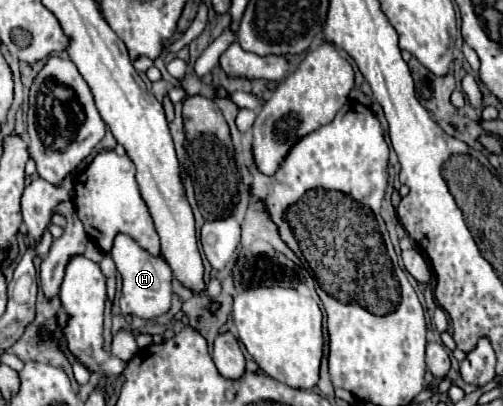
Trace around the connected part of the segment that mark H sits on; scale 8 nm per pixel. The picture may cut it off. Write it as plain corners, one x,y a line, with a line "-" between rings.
117,235
113,251
109,253
117,265
117,271
123,277
121,289
121,313
137,315
141,319
157,319
171,309
171,269
163,257
153,257
147,251
141,251
133,239
127,235

